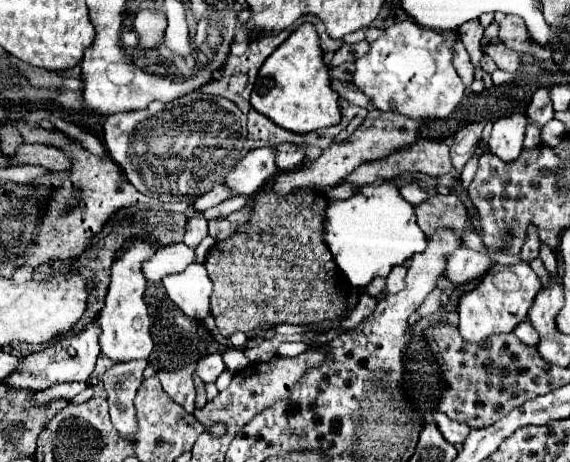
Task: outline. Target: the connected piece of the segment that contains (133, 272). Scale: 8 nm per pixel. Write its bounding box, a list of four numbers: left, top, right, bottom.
[97,240,155,362]

